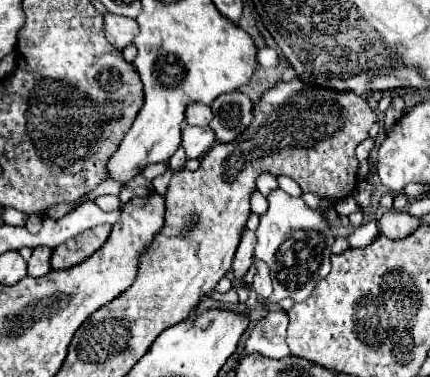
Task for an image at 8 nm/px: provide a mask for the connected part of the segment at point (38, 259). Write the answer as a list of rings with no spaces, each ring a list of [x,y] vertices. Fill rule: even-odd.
[[[36,248],[32,258],[28,260],[28,276],[44,276],[48,274],[52,268],[50,268],[50,256],[52,256],[52,250],[50,248]]]

